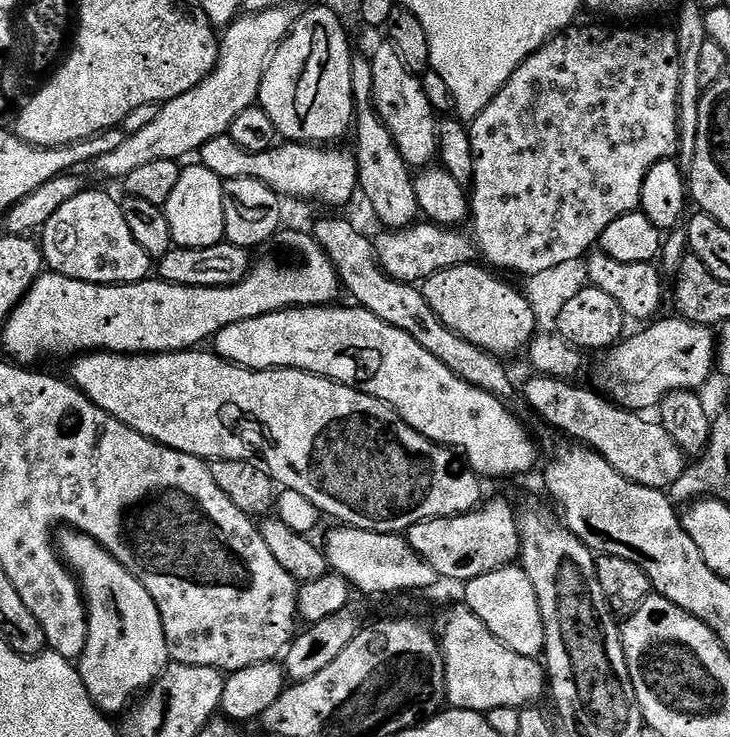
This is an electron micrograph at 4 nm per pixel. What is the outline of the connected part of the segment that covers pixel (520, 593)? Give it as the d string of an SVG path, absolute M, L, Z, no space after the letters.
M523 567L499 568L467 581L463 588L463 603L483 622L486 630L498 638L498 642L514 650L514 654L536 658L543 653L544 619L540 613L538 594L534 594L534 586Z

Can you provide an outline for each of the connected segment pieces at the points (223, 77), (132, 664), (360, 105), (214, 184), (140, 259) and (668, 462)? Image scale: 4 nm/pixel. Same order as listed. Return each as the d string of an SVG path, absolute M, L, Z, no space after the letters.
M291 6L271 8L269 12L241 14L223 29L219 37L220 53L214 70L194 90L186 90L178 98L169 100L160 108L158 118L150 126L125 135L122 146L102 154L94 162L100 176L108 180L123 181L133 170L159 160L183 161L183 156L199 153L210 138L225 135L231 129L234 118L242 110L253 107L259 101L262 78L268 69L276 48L296 25L298 12Z
M65 527L58 536L58 551L76 577L88 609L86 650L80 656L80 677L88 696L105 714L123 713L170 663L168 643L154 598L126 566L122 566L97 540Z
M356 54L352 57L352 69L350 70L350 86L352 87L352 99L354 101L354 136L356 132L356 170L358 173L358 188L368 199L372 212L381 220L383 227L388 230L397 228L409 228L411 224L417 223L420 216L418 206L418 194L414 194L414 172L408 167L407 162L402 158L390 130L382 122L376 105L372 103L374 98L374 74L372 73L372 62L367 55Z
M192 162L189 168L181 167L178 186L174 186L170 198L163 206L175 247L209 248L225 243L226 210L222 210L223 193L224 181L218 178L218 174L210 174L210 170L198 162Z
M79 192L70 202L66 202L59 210L54 210L54 218L46 222L42 229L42 251L45 265L51 271L62 274L66 278L74 278L91 284L137 284L140 280L149 279L154 261L151 256L134 242L134 234L130 234L130 226L126 226L126 218L122 218L120 200L107 196L104 192Z
M532 374L524 388L522 384L522 400L523 396L550 427L565 432L572 439L569 441L591 448L610 462L622 478L661 490L671 489L672 484L682 478L686 467L685 454L655 419L643 420L643 415L619 407L611 399L600 397L588 388L579 388L576 382L558 376Z

